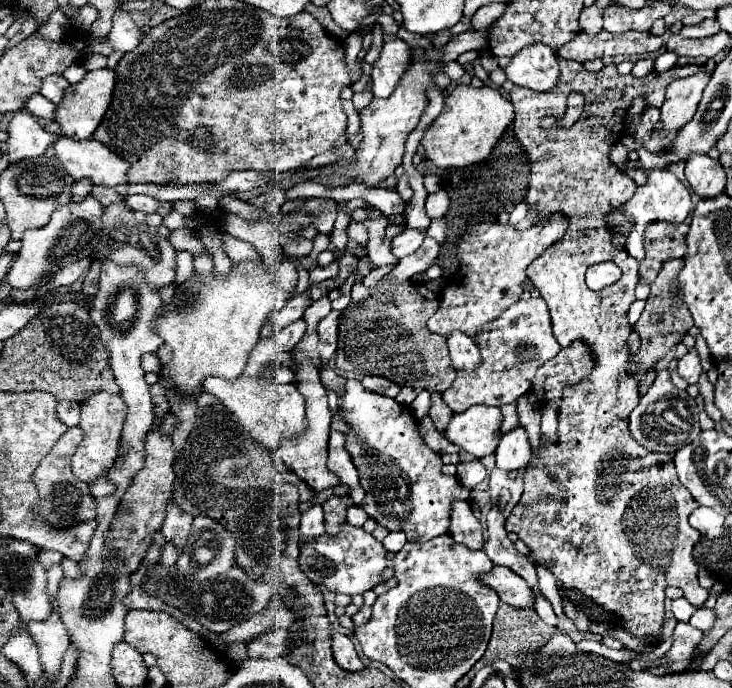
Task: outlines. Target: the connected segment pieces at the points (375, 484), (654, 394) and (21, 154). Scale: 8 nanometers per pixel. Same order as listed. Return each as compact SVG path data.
M347 380L345 396L343 396L343 410L345 410L343 418L355 430L347 434L347 450L359 470L361 486L365 488L365 500L361 508L367 512L367 516L371 516L379 526L387 528L389 532L403 530L409 542L425 542L435 536L447 534L449 518L451 518L451 504L455 500L469 500L471 490L461 486L455 476L445 476L441 472L443 468L441 456L423 442L413 414L405 406L399 406L393 398L367 392L359 380Z
M667 368L657 374L647 394L639 400L637 408L631 412L629 424L631 424L629 430L639 444L643 444L651 452L667 452L667 454L675 454L679 448L693 442L701 432L699 410L695 400L687 394L687 390L679 390L673 386Z
M21 110L13 116L13 120L9 124L9 140L7 140L9 162L15 164L15 162L21 162L25 158L37 158L55 140L59 140L59 134L43 130L33 114Z

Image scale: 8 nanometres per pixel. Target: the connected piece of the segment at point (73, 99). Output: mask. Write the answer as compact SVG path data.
M109 68L87 72L79 84L73 84L71 92L67 92L65 100L57 106L55 122L61 126L61 134L69 136L73 140L91 138L93 132L97 130L99 122L103 120L103 114L107 112L107 108L111 104L113 88L115 88L115 70L109 70Z

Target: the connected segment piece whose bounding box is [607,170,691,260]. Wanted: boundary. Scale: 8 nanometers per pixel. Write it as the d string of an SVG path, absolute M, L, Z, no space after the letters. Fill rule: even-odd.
M645 170L645 172L647 172L647 176L649 176L647 184L645 184L645 186L639 186L637 192L635 192L635 196L633 196L627 204L623 204L621 208L615 208L613 212L607 214L607 226L609 226L611 232L617 230L615 224L613 224L613 218L617 216L617 212L627 214L627 216L635 216L635 228L633 228L633 232L627 236L625 248L627 248L627 252L631 252L637 260L644 259L645 250L643 241L645 238L645 230L647 230L647 226L649 226L651 222L661 222L661 220L663 220L663 222L679 224L679 222L683 222L683 220L689 216L689 212L691 212L691 194L689 194L689 190L687 190L671 172L661 172L661 170Z

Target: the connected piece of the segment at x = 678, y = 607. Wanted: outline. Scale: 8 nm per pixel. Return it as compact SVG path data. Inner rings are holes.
M681 597L672 602L671 610L677 621L687 623L697 607Z

